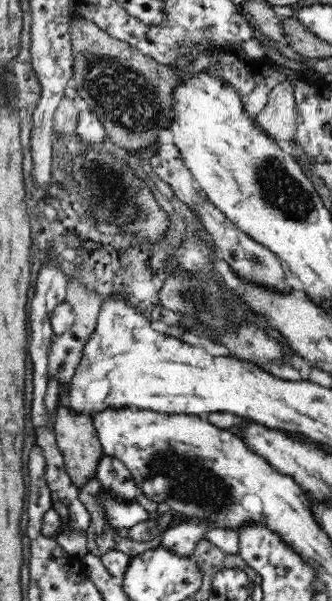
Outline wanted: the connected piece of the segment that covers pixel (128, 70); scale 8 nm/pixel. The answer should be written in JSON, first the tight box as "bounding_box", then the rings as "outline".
{"bounding_box":[68,16,221,154],"outline":[[[72,16],[68,22],[68,34],[72,46],[72,78],[77,83],[77,94],[87,102],[88,108],[99,117],[101,124],[104,124],[107,143],[122,146],[130,153],[146,154],[156,146],[159,130],[170,126],[170,90],[175,81],[221,63],[218,53],[211,51],[199,54],[180,74],[174,72],[171,66],[155,62],[139,49],[111,36],[82,17]]]}

